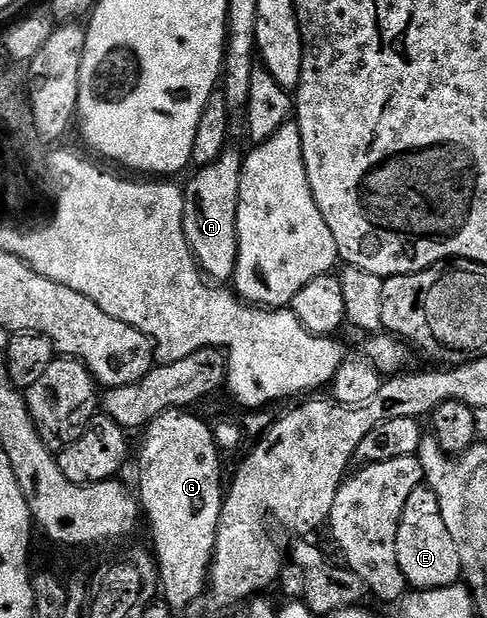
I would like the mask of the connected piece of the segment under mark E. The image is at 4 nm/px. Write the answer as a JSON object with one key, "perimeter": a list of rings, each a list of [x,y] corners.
{"perimeter":[[[421,485],[410,493],[410,501],[406,501],[406,509],[402,509],[402,517],[398,525],[398,565],[402,565],[404,582],[409,588],[429,591],[439,587],[450,587],[459,584],[462,579],[462,557],[458,557],[458,549],[450,533],[446,533],[446,521],[442,521],[442,509],[438,505],[438,497],[427,485]]]}

